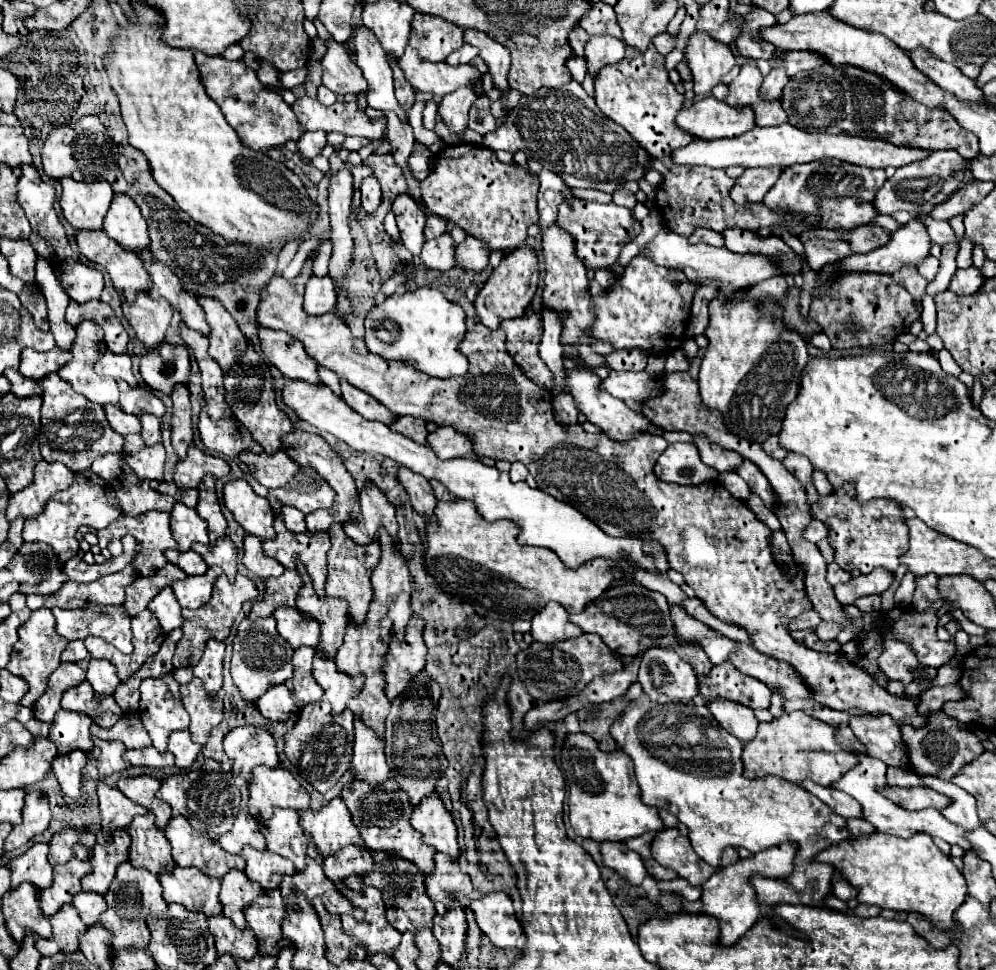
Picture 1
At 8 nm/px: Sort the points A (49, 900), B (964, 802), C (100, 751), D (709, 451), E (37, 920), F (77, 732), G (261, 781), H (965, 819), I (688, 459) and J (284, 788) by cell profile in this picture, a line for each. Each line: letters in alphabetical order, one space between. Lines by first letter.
A
B H
C
D
E
F
G J
I

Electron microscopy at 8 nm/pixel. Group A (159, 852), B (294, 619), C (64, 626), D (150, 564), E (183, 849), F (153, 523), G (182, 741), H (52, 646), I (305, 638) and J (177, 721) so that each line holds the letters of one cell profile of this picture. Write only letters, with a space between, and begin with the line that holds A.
A
B I
C
D F
E
G
H
J

